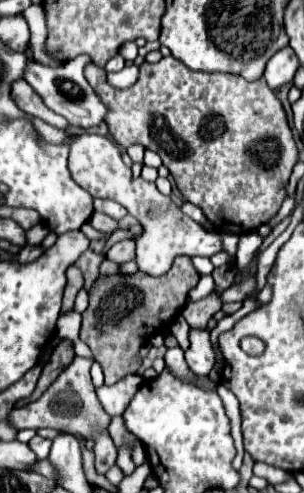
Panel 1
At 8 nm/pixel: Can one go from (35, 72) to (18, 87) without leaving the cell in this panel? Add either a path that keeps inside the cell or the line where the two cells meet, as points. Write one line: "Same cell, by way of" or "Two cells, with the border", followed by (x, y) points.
Two cells, with the border (23, 78), (34, 89), (34, 92), (42, 98), (42, 102), (50, 110), (63, 116), (69, 124)

